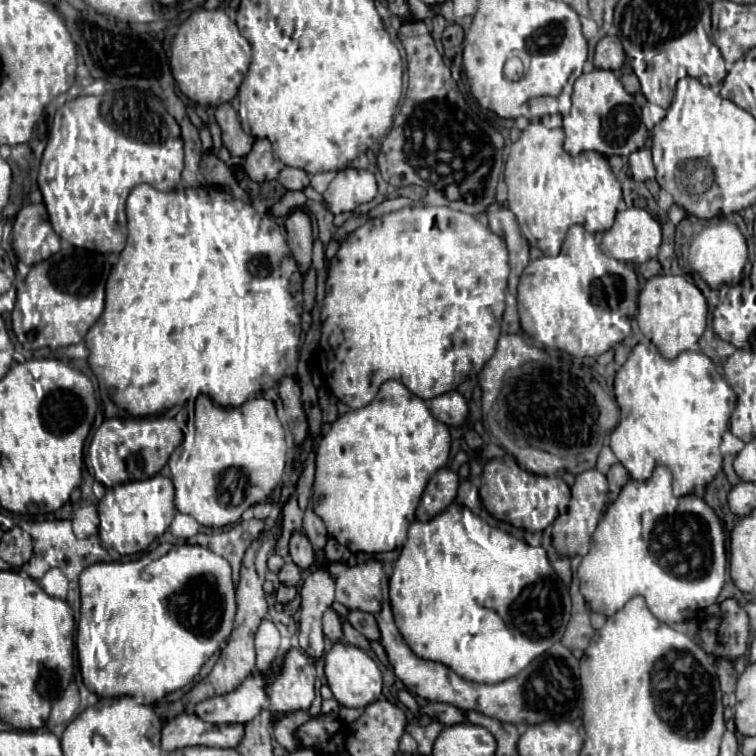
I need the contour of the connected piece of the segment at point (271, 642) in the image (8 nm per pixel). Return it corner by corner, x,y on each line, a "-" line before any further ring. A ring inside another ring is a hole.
263,619
263,623
259,625
257,629
257,635
255,635
255,649
257,649
257,667
259,667
259,673
261,675
269,675
271,673
271,665
273,665
273,659
279,655
281,647
279,647
279,631
277,627

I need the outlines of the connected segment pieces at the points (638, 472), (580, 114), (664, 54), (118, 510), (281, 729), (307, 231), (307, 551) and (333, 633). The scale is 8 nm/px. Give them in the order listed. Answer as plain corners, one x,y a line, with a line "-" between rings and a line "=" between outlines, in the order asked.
651,341
637,343
625,365
615,375
615,397
621,407
621,421
611,433
611,449
629,475
637,481
649,479
655,465
665,465
673,473
677,497
703,493
705,483
711,483
723,467
719,445
723,433
729,429
729,417
737,403
735,391
721,375
717,381
713,361
697,351
683,351
675,359
663,359
=
595,69
581,75
573,85
573,107
567,117
563,117
565,131
565,151
569,155
579,155
583,151
597,151
605,157
629,155
645,145
649,131
641,123
635,99
623,89
621,81
613,71
=
706,3
701,13
701,21
691,31
644,51
647,67
643,71
637,71
637,75
639,75
641,93
649,103
667,109
671,105
677,82
687,76
698,79
705,86
711,87
715,83
715,87
719,87
719,83
727,75
727,70
718,47
710,37
711,7
=
155,475
145,481
131,481
121,483
105,493
105,497
98,503
99,537
105,547
113,547
121,555
133,555
145,551
157,537
165,533
171,525
177,509
173,505
173,483
169,477
=
305,709
277,715
275,721
273,721
273,737
287,751
297,751
297,743
295,743
295,735
293,733
295,733
295,727
299,727
299,723
305,723
307,719
309,719
309,713
=
297,211
291,213
287,219
287,245
291,247
291,253
295,255
295,261
299,263
299,271
305,275
311,267
311,219
307,213
=
295,531
291,535
291,541
289,541
289,555
291,559
301,567
301,569
309,569
313,563
315,563
315,553
313,553
313,547
307,539
307,535
303,531
=
327,609
323,615
323,633
327,639
331,639
333,643
341,641
343,637
343,629
341,629
341,621
337,617
337,613
333,609

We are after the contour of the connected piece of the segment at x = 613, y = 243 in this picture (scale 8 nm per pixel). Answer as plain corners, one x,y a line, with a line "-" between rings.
639,207
617,213
615,223
603,233
601,251
623,263
645,263
657,257
661,245
661,225

